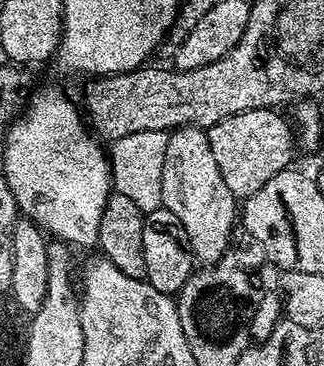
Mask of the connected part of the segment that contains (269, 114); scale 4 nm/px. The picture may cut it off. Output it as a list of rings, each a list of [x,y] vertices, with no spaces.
[[[255,108],[227,116],[219,124],[208,127],[211,152],[215,156],[215,165],[223,175],[227,188],[231,188],[234,198],[244,200],[259,192],[271,176],[290,169],[295,151],[295,130],[290,119],[276,109]]]

